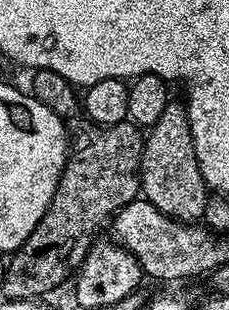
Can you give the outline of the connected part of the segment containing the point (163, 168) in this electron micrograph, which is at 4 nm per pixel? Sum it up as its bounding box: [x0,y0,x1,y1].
[139,103,209,222]

